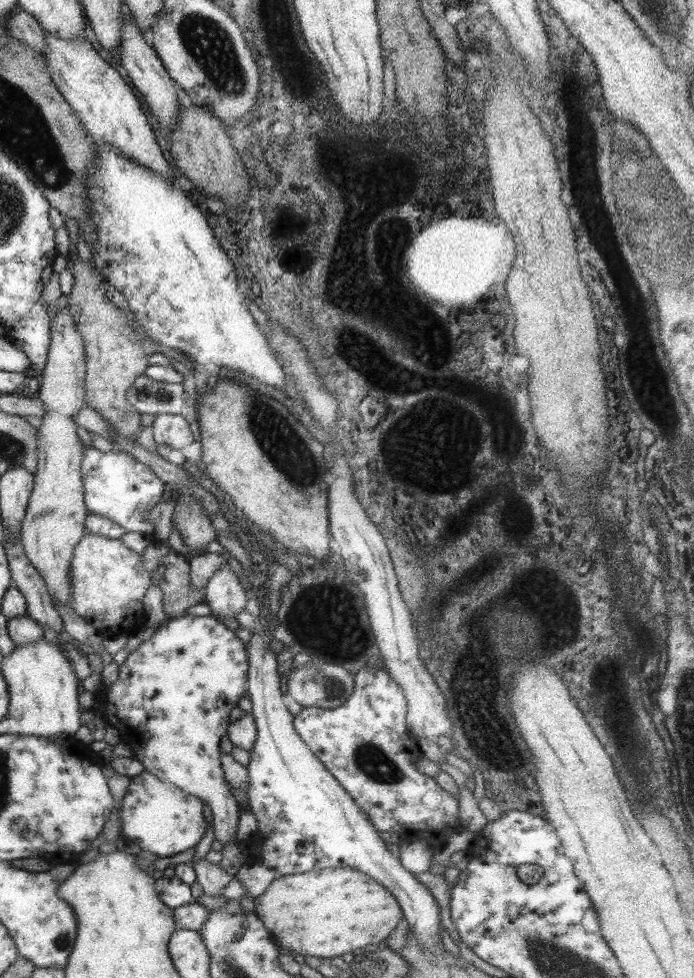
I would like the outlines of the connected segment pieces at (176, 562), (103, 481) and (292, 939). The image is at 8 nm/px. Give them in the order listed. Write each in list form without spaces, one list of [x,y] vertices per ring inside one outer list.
[[[170,552],[162,556],[151,572],[151,584],[162,590],[162,603],[168,618],[186,616],[188,608],[206,602],[206,588],[192,589],[189,559]]]
[[[84,447],[83,465],[81,466],[83,474],[83,485],[85,490],[85,503],[90,513],[111,518],[120,526],[123,526],[126,532],[142,532],[144,535],[155,533],[156,538],[161,542],[167,542],[172,530],[170,518],[174,500],[166,496],[164,500],[164,484],[151,468],[148,468],[142,462],[138,462],[131,454],[118,450],[102,452],[95,447]]]
[[[322,869],[276,877],[254,901],[254,913],[278,946],[302,956],[334,958],[384,940],[400,922],[402,910],[388,890],[356,870]]]

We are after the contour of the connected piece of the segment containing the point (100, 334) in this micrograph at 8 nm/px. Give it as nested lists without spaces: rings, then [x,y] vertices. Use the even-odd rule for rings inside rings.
[[[77,256],[69,258],[68,268],[73,274],[72,290],[68,295],[69,309],[81,334],[86,357],[84,406],[100,412],[115,433],[138,443],[137,434],[144,426],[140,424],[141,415],[126,400],[126,391],[137,376],[145,374],[149,354],[138,341],[126,314],[106,296],[103,287],[106,282],[100,269]]]

